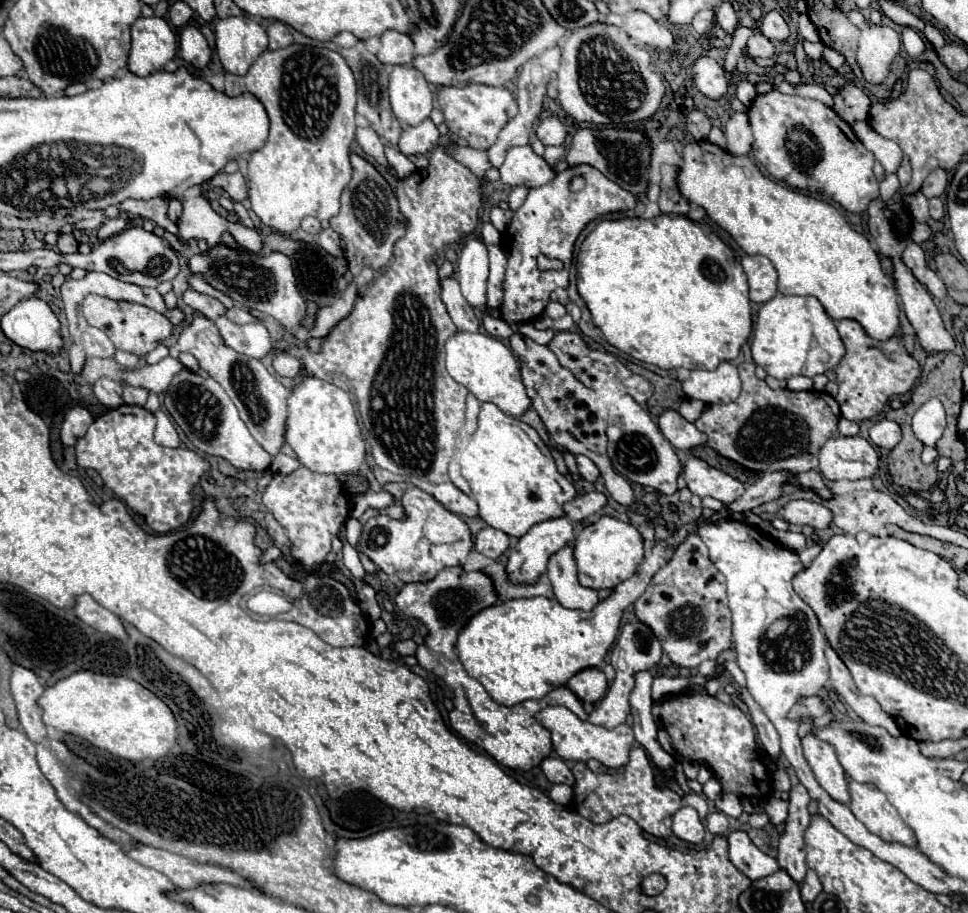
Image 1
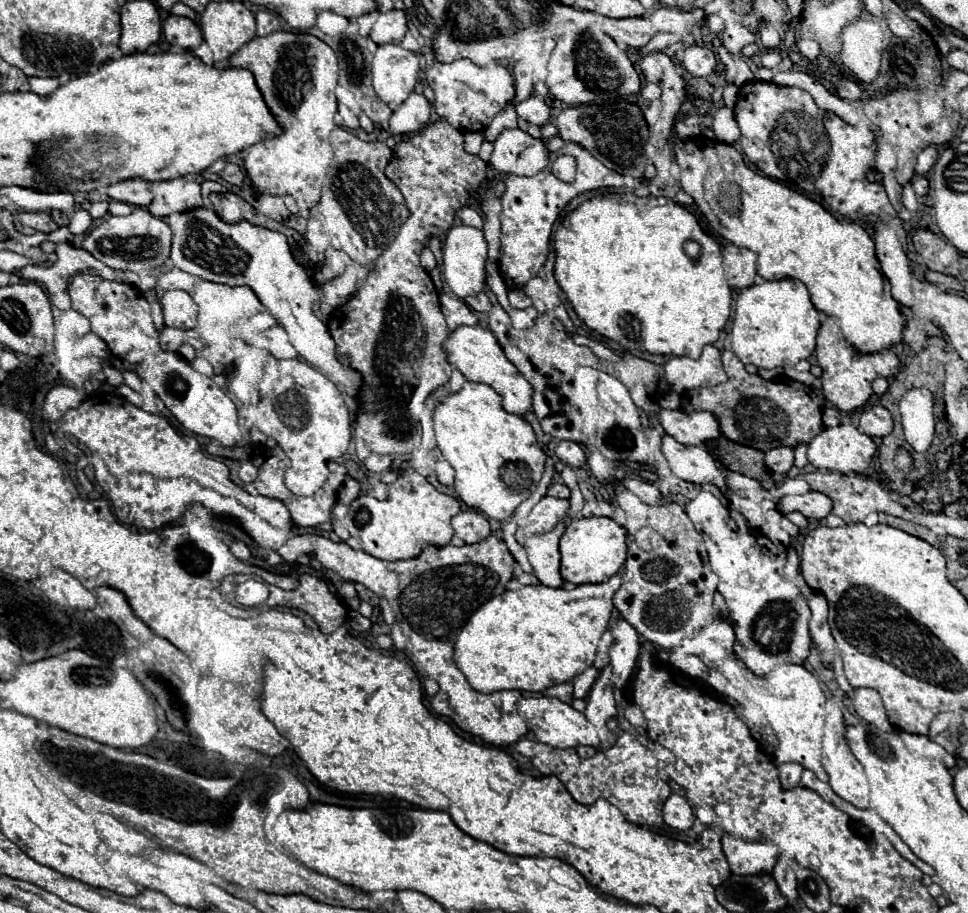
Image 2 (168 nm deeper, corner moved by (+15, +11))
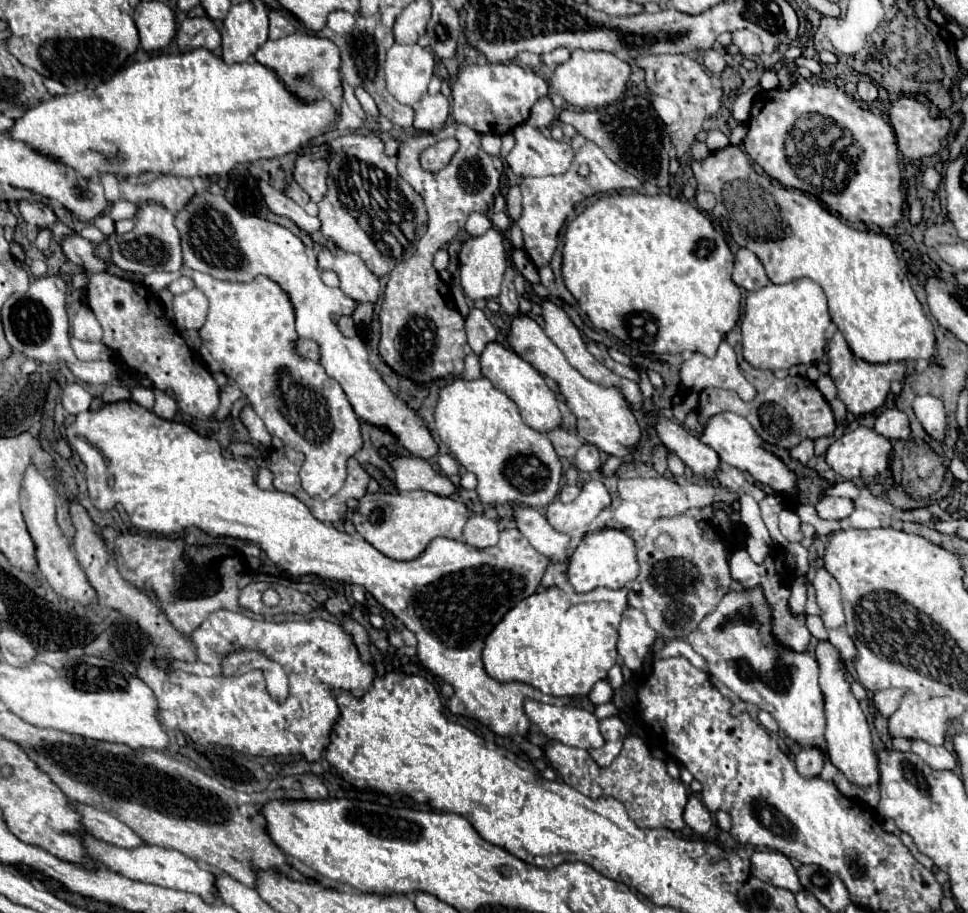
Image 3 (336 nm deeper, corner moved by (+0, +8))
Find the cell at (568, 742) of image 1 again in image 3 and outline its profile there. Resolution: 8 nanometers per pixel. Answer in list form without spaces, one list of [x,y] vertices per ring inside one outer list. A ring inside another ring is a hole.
[[[527,699],[525,715],[549,739],[555,739],[563,745],[579,747],[579,749],[593,749],[605,745],[605,739],[599,731],[599,721],[587,709],[575,705],[555,707]]]

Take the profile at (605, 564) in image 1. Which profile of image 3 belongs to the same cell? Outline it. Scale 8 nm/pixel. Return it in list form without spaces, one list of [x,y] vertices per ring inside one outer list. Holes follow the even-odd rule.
[[[609,527],[597,533],[587,533],[575,553],[571,555],[567,579],[575,587],[577,593],[587,593],[595,587],[609,587],[609,589],[621,589],[627,583],[631,583],[639,575],[639,563],[635,555],[635,541],[617,527]]]

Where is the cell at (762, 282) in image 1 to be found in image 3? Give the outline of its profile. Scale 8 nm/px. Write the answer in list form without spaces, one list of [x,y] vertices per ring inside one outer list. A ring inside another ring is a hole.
[[[739,249],[735,255],[733,281],[747,291],[757,291],[769,283],[769,277],[765,273],[763,263],[757,259],[757,255],[753,251]]]

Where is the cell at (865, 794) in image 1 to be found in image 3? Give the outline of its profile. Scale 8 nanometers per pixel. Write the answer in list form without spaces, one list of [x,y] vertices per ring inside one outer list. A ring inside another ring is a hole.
[[[825,641],[817,643],[815,657],[821,669],[819,685],[825,695],[825,717],[827,717],[827,749],[829,749],[829,761],[849,779],[849,783],[857,787],[871,787],[879,783],[879,771],[877,771],[877,757],[871,743],[871,729],[867,725],[867,719],[859,707],[859,701],[853,697],[849,683],[845,681],[841,669],[839,669],[839,651]]]

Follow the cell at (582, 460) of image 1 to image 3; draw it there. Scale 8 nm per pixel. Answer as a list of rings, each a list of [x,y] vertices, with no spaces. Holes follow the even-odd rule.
[[[581,445],[577,455],[575,455],[575,467],[583,473],[593,473],[599,471],[603,465],[599,449],[595,445]]]

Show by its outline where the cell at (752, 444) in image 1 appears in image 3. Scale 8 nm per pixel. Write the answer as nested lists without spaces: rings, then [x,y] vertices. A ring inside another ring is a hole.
[[[741,361],[739,367],[741,367],[741,373],[745,375],[745,379],[757,389],[757,397],[751,403],[747,403],[747,401],[739,399],[739,395],[735,395],[735,391],[705,389],[699,397],[699,407],[697,407],[699,423],[705,423],[709,417],[713,417],[721,411],[733,411],[737,415],[743,415],[765,443],[779,445],[783,449],[793,449],[803,439],[815,441],[819,437],[833,435],[833,431],[837,427],[833,411],[813,381],[809,381],[809,379],[791,381],[789,379],[789,383],[787,383],[785,379],[775,379],[771,371],[761,371],[761,369],[751,367],[747,361]]]

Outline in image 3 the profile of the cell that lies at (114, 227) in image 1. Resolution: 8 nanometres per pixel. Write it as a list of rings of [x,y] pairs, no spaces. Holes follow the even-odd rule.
[[[115,201],[115,203],[111,205],[109,215],[111,215],[113,221],[119,221],[119,219],[129,219],[129,217],[133,217],[135,211],[137,211],[137,205],[133,205],[133,203],[129,203],[129,201]]]

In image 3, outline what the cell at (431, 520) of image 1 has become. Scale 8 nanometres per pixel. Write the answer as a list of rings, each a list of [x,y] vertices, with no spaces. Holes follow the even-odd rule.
[[[409,491],[395,495],[365,495],[359,499],[351,521],[355,529],[377,551],[395,561],[417,559],[435,537],[461,539],[463,525],[471,517],[471,509],[453,497],[441,497],[431,491]]]

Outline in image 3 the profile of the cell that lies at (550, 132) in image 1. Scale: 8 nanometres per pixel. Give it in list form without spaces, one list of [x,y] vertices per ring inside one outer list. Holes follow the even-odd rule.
[[[541,97],[533,105],[527,123],[531,123],[533,127],[549,127],[555,121],[555,117],[557,117],[557,113],[555,113],[555,107],[553,107],[551,99],[549,97]]]

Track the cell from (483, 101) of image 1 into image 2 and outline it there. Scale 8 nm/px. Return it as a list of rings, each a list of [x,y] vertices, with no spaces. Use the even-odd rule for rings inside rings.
[[[466,58],[448,64],[434,62],[434,66],[426,72],[426,82],[436,94],[436,114],[460,132],[484,130],[490,124],[490,120],[514,98],[512,74],[506,66],[500,64],[488,64],[480,68]]]

